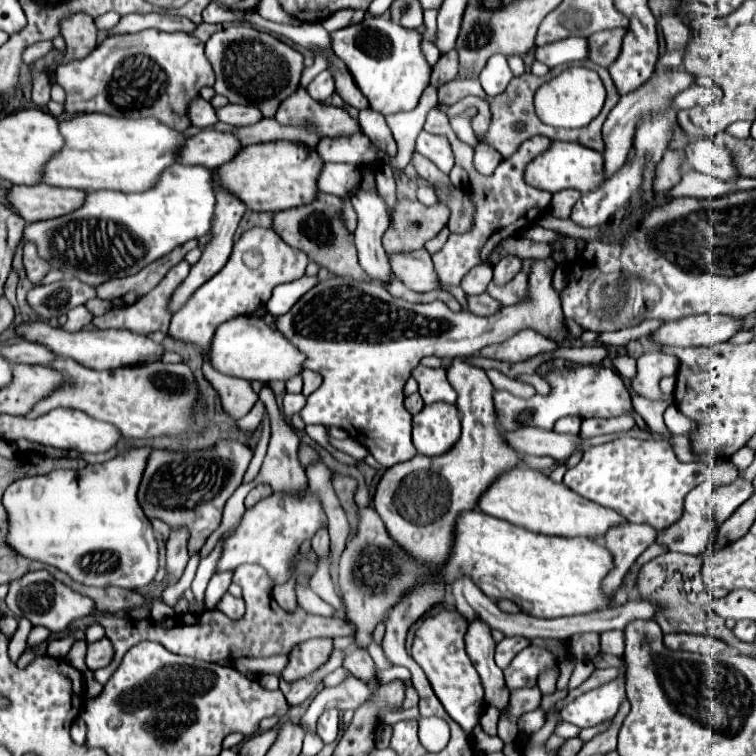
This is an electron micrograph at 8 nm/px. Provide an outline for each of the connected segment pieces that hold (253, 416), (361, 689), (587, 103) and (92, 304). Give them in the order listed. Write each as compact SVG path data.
M257 401L255 403L255 407L243 417L243 419L239 419L239 427L241 429L247 429L247 431L255 431L257 427L259 427L259 423L261 423L261 417L263 417L263 413L265 413L265 405L261 403L261 401Z
M347 677L337 687L327 687L321 693L315 695L315 701L309 705L307 713L301 717L299 725L303 729L309 729L317 733L317 721L327 709L359 709L365 705L371 697L371 691L367 685L355 677Z
M569 67L559 77L539 87L535 95L535 111L545 125L563 129L581 129L587 127L599 115L599 111L603 109L603 101L605 101L605 87L599 75L585 67Z
M97 297L87 301L85 305L94 316L101 316L112 307L111 303L108 303L108 301L101 300Z

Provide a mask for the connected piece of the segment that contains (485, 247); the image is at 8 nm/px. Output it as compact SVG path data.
M439 105L431 107L431 111L427 113L423 129L429 131L429 133L435 133L435 135L445 135L449 139L449 143L451 143L451 149L453 149L453 155L455 155L455 165L463 167L467 171L467 175L469 175L467 193L469 193L469 199L475 205L473 227L469 231L465 231L465 233L451 233L449 239L447 239L447 243L443 245L443 249L433 255L433 263L435 263L435 271L437 271L439 281L443 285L459 287L461 279L473 267L489 263L491 253L495 251L495 247L501 241L519 235L525 227L529 227L535 221L539 221L539 217L547 211L553 195L549 191L531 187L525 181L525 167L535 157L539 157L541 153L545 153L551 147L551 139L547 139L547 137L531 137L527 143L523 143L523 147L519 147L519 151L511 159L501 161L491 177L483 177L483 175L479 175L473 169L473 163L471 163L471 159L473 159L473 147L467 145L467 143L463 143L463 141L459 141L455 137L455 133L449 127L447 115L439 109Z

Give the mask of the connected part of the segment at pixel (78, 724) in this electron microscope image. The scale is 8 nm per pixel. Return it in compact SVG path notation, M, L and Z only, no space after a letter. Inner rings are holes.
M77 719L73 725L71 725L71 739L77 743L77 745L85 745L87 743L87 725L83 719Z

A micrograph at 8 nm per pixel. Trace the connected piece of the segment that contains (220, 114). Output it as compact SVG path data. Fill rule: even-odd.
M227 103L225 107L217 109L217 119L221 123L227 125L237 125L237 127L245 127L245 125L253 125L261 119L261 111L257 107L245 107L245 105L231 105Z

